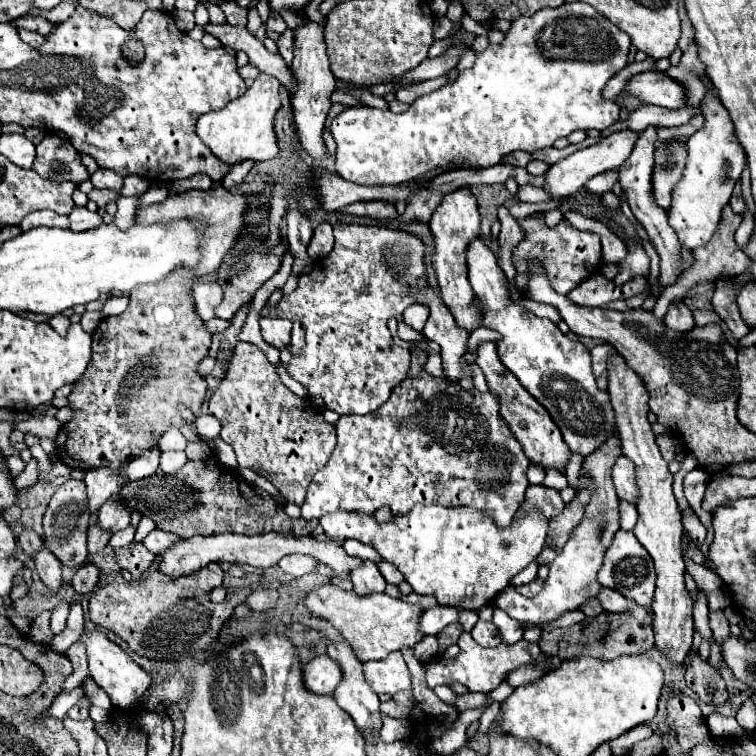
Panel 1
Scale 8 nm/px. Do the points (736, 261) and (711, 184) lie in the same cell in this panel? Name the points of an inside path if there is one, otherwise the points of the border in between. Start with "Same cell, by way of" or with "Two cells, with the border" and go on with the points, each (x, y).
Two cells, with the border (693, 250), (708, 243), (716, 232), (716, 227), (719, 227), (724, 207), (729, 206)

